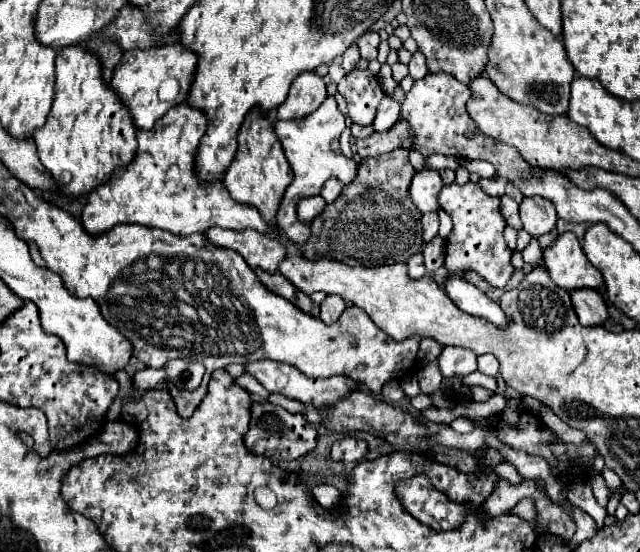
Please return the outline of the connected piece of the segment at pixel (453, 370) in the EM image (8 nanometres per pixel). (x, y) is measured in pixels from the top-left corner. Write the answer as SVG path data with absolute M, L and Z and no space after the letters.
M444 347L442 355L438 357L438 363L444 377L452 377L452 375L466 377L468 373L477 370L476 353L460 347Z

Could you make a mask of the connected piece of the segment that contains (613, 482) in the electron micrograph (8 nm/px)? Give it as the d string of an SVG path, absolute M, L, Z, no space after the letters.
M604 467L601 475L605 479L606 485L610 491L623 491L624 488L621 479L616 473L608 467Z

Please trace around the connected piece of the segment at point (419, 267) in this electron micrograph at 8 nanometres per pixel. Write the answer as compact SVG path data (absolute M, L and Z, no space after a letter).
M416 253L416 257L412 257L412 261L408 261L408 273L414 279L420 279L420 277L426 275L426 267L424 267L422 253Z

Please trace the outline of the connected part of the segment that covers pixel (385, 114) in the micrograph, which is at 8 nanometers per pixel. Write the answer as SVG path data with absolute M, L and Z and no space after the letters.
M386 95L378 105L376 119L374 119L374 129L376 131L388 131L398 119L400 119L400 103Z

